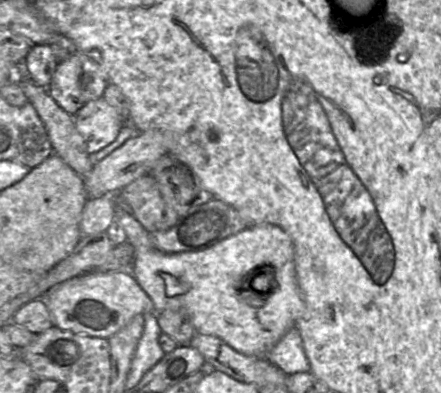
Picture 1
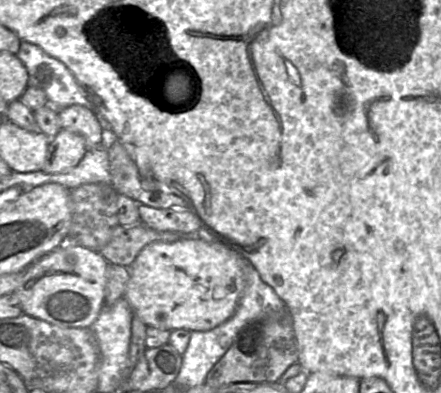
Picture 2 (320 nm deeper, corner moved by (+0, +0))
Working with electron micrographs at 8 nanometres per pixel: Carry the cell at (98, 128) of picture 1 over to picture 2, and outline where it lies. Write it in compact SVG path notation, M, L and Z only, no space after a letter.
M61 129L50 138L42 171L47 174L67 172L78 165L87 149L81 135Z

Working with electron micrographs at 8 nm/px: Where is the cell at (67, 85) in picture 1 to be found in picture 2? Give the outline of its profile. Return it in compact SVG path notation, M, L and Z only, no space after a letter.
M71 105L58 110L61 129L81 135L88 149L102 146L103 128L95 114L82 105Z

